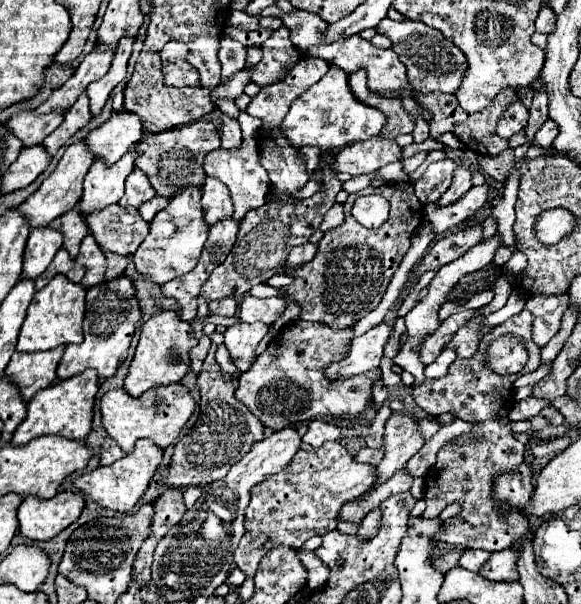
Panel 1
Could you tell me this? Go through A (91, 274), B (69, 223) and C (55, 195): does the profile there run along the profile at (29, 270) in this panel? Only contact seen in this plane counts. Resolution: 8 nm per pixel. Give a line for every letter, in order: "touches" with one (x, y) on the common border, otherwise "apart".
A: apart
B: touches (58, 232)
C: touches (40, 227)

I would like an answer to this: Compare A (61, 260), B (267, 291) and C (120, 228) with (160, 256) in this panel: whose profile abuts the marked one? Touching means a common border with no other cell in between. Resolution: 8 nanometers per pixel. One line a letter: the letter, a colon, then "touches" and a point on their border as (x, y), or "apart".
A: apart
B: apart
C: touches (148, 231)

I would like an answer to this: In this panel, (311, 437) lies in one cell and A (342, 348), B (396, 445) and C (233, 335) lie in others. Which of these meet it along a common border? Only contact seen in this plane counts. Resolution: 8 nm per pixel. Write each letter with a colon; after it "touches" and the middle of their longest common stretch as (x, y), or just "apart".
A: touches (321, 419)
B: apart
C: apart

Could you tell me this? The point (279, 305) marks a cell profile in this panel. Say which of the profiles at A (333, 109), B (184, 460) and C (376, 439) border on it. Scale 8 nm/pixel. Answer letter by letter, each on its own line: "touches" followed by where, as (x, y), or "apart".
A: apart
B: apart
C: apart

